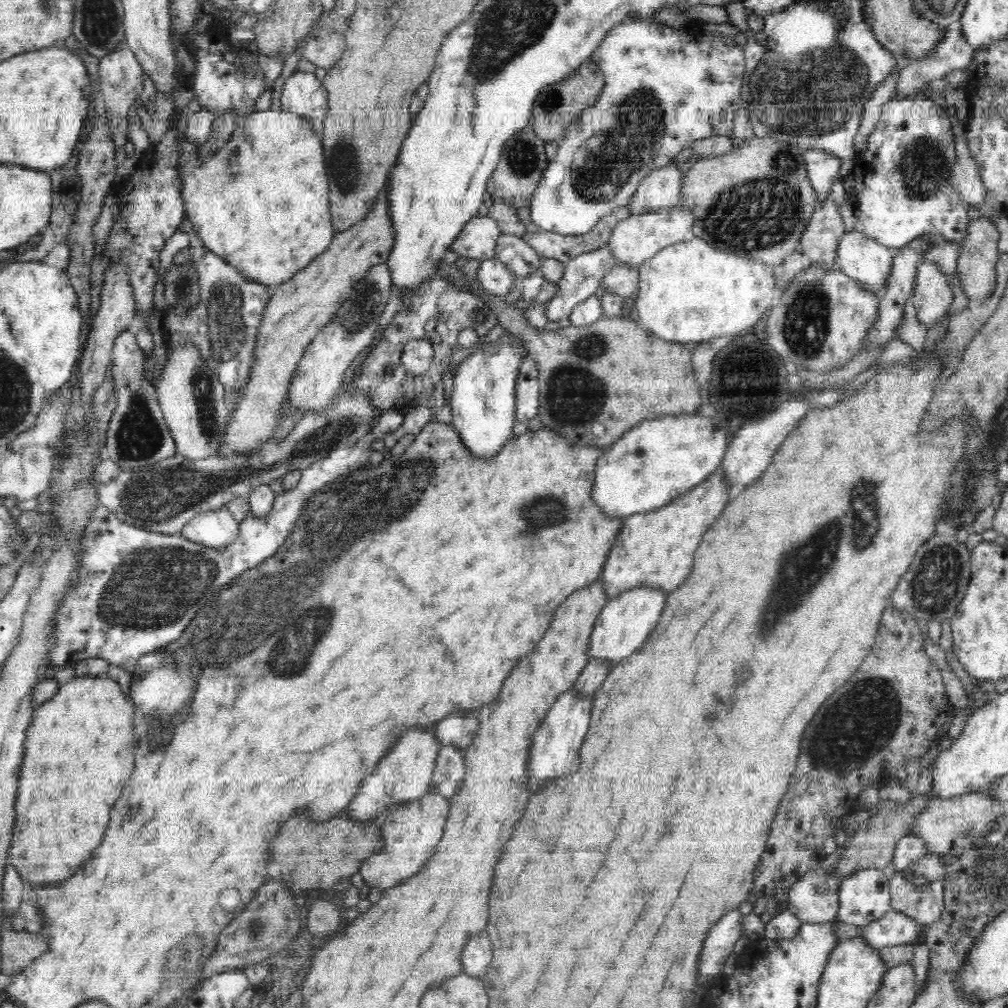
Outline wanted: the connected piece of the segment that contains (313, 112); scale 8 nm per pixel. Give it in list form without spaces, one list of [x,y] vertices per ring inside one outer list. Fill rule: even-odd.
[[[295,71],[282,86],[280,106],[284,111],[311,118],[312,130],[323,134],[328,92],[312,72]]]

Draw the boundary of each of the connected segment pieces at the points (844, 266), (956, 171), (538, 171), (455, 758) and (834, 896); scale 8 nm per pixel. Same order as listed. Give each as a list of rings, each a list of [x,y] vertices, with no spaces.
[[[857,228],[841,238],[834,268],[880,297],[891,276],[893,262],[893,250]]]
[[[955,156],[954,168],[950,174],[951,186],[959,191],[960,200],[970,205],[983,202],[985,198],[984,183],[980,180],[980,169],[972,157]]]
[[[530,118],[528,126],[518,130],[512,138],[505,142],[498,166],[488,180],[488,194],[493,199],[502,198],[506,204],[513,206],[516,210],[521,206],[530,206],[532,195],[539,185],[544,170],[549,165],[549,160],[544,154],[545,144],[546,141],[542,138],[536,138]]]
[[[441,745],[432,775],[432,789],[447,799],[456,796],[465,775],[464,752],[453,746]]]
[[[822,869],[810,870],[790,886],[788,908],[802,924],[832,923],[839,914],[841,880]]]

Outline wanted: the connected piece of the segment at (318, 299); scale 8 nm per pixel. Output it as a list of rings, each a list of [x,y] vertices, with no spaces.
[[[389,179],[364,219],[344,232],[336,233],[328,250],[298,270],[294,278],[272,290],[260,321],[251,380],[246,388],[238,390],[237,406],[228,412],[231,421],[228,422],[224,450],[220,450],[220,456],[252,455],[258,453],[267,441],[274,439],[276,427],[282,418],[280,406],[284,406],[285,398],[288,398],[288,384],[296,374],[296,364],[300,362],[305,348],[330,322],[357,282],[370,269],[389,259],[395,245],[396,230],[391,220],[388,192]]]

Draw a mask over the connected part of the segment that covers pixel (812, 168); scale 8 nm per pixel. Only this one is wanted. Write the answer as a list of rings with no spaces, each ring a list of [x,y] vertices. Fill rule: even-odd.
[[[808,149],[803,151],[803,159],[818,203],[822,204],[827,200],[832,184],[839,179],[840,157],[823,150]]]

